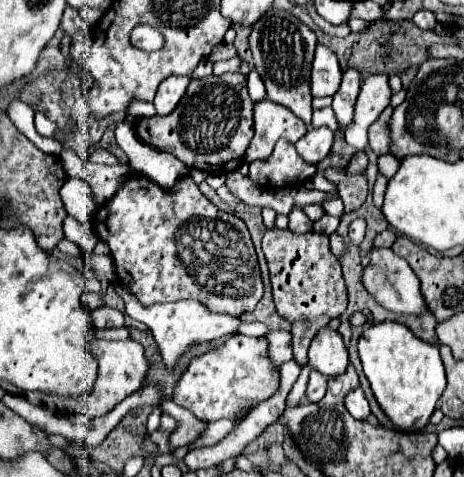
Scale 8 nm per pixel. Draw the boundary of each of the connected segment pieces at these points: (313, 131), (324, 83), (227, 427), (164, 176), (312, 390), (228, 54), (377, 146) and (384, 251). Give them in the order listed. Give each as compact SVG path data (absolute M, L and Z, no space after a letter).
M326 126L322 128L310 128L306 132L304 138L300 138L300 142L296 142L298 154L310 162L310 164L318 164L320 160L324 160L332 148L334 142L334 132Z
M317 44L310 74L312 96L332 96L340 88L340 82L342 82L342 72L336 54L328 47Z
M218 420L218 422L210 422L206 432L202 434L200 440L196 440L196 446L214 446L216 442L220 442L232 428L236 426L236 422L232 420Z
M126 118L116 124L116 142L130 158L132 170L148 176L162 188L172 188L180 176L188 174L188 168L178 158L140 142Z
M312 370L310 372L310 380L308 380L308 390L306 390L306 398L310 402L320 402L326 394L326 376L322 376L320 372Z
M222 42L220 46L216 46L214 50L212 50L212 60L216 62L216 60L228 60L228 58L234 58L236 56L236 48L232 46L232 44L226 44L226 42Z
M388 106L380 116L378 120L368 128L368 144L370 148L382 156L382 154L388 154L388 148L390 148L390 134L388 134L388 120L392 116L392 108Z
M374 248L372 264L364 270L364 286L376 298L376 302L382 304L386 310L400 312L400 314L426 312L426 304L420 294L420 282L416 274L412 272L410 264L404 258L394 254L392 248Z

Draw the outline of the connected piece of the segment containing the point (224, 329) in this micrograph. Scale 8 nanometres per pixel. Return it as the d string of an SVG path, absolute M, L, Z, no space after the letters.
M116 282L114 288L116 288L116 292L122 296L122 300L126 304L126 314L130 318L146 324L148 330L152 332L152 336L154 336L154 340L158 344L160 356L162 356L162 360L164 360L168 370L172 370L178 364L178 360L186 354L188 348L204 344L204 342L212 342L212 340L216 340L220 336L230 336L240 326L238 318L232 318L232 316L226 316L226 314L214 314L214 312L206 310L206 306L202 306L196 300L178 300L178 302L168 302L168 304L142 306L136 300L136 296L132 296L128 286L120 286Z

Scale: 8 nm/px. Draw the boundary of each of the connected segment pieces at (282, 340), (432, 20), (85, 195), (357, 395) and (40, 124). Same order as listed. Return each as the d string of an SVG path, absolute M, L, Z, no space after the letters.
M280 330L268 332L266 340L268 340L268 358L270 358L272 366L276 366L276 370L284 362L292 360L292 346L290 346L292 334L290 332L280 332Z
M422 10L422 12L418 12L414 18L416 18L416 20L414 20L416 26L422 28L422 30L434 30L434 28L436 28L436 16L432 16L430 12L424 12L424 10Z
M68 178L64 182L64 186L60 188L60 196L62 196L62 204L64 204L64 210L68 212L68 216L76 218L80 224L88 222L96 210L90 188L84 180Z
M360 388L352 390L346 398L344 398L344 406L346 410L356 418L356 420L364 420L368 414L370 414L370 406L368 406L368 400L364 396L364 392Z
M36 112L34 124L36 124L36 130L38 130L42 136L46 136L46 138L50 138L50 136L54 134L54 130L56 130L56 124L50 122L50 120L46 118L46 114L42 114L42 112Z

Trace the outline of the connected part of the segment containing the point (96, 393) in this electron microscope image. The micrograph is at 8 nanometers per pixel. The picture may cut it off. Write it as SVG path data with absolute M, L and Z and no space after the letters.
M90 340L88 350L98 360L98 378L88 394L82 396L56 396L48 392L22 392L22 398L28 400L34 406L42 406L52 410L54 414L88 414L90 418L98 418L108 414L116 404L120 404L126 396L136 392L142 382L146 380L148 372L148 360L144 356L144 348L134 340L122 340L122 342L108 342L108 340Z

